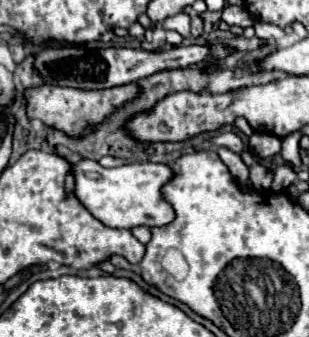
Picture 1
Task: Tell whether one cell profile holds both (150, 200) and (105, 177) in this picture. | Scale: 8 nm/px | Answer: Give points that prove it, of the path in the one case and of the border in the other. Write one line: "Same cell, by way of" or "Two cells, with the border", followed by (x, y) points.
Same cell, by way of (121, 181)

